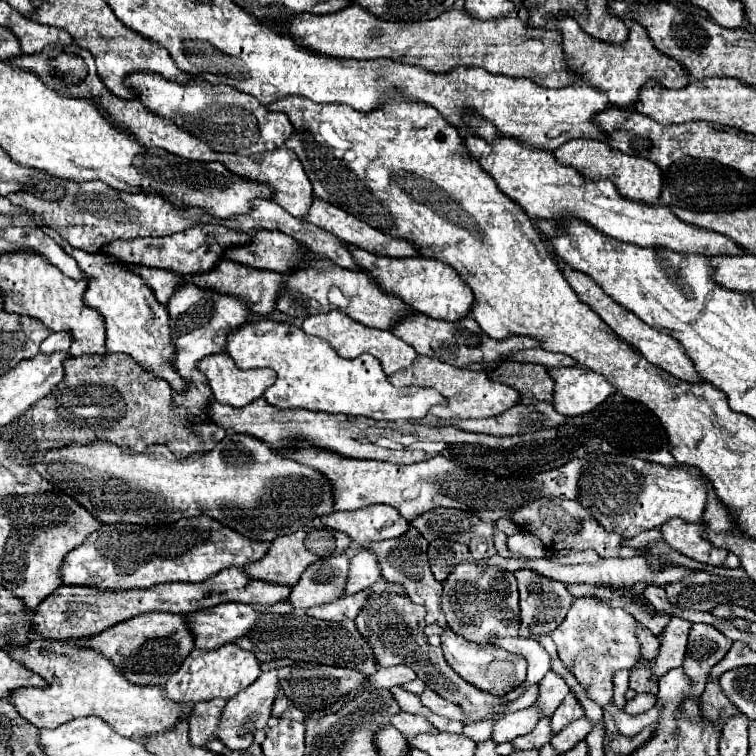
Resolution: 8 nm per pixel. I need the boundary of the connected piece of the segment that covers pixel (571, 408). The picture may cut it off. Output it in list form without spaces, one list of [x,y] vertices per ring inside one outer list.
[[[556,367],[548,369],[548,375],[554,379],[552,405],[566,417],[592,411],[616,391],[612,383],[584,367]]]

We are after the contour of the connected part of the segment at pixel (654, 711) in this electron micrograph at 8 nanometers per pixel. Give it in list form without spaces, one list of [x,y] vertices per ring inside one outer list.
[[[656,701],[656,705],[654,705],[650,711],[642,713],[642,715],[634,715],[634,717],[628,715],[628,713],[624,713],[624,711],[618,711],[618,707],[616,707],[614,703],[606,705],[606,707],[604,707],[604,713],[610,713],[610,715],[612,715],[612,719],[614,719],[616,727],[618,727],[618,731],[620,731],[622,735],[634,737],[634,735],[638,735],[644,727],[652,725],[654,721],[658,721],[658,717],[660,717],[658,703],[660,703],[660,701]]]

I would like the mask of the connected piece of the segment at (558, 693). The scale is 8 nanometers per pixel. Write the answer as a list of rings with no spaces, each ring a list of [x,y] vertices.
[[[548,671],[540,683],[540,699],[536,705],[542,709],[544,717],[552,717],[552,713],[556,711],[556,707],[564,701],[564,697],[568,693],[570,693],[570,689],[568,689],[566,681],[558,673]]]

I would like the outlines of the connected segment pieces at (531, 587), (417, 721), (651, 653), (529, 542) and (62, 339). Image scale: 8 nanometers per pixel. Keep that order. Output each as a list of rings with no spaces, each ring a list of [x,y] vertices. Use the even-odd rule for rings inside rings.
[[[524,567],[514,571],[514,577],[518,581],[518,591],[520,591],[520,609],[522,609],[522,625],[520,625],[520,635],[530,637],[530,635],[544,635],[552,633],[566,617],[568,607],[570,607],[570,595],[564,587],[564,583],[552,581],[544,575],[538,575],[536,571]]]
[[[400,711],[398,715],[394,715],[390,719],[390,723],[404,735],[404,737],[410,737],[410,735],[418,735],[418,731],[422,733],[438,733],[438,729],[434,729],[434,725],[430,721],[426,721],[424,717],[418,717],[418,715],[412,715],[412,713],[404,713]]]
[[[638,627],[636,629],[636,637],[638,637],[638,643],[640,643],[640,653],[642,653],[642,659],[646,661],[652,661],[656,655],[658,655],[658,637],[654,637],[646,627]]]
[[[518,531],[516,535],[508,537],[508,549],[512,553],[522,553],[528,559],[542,559],[548,555],[548,549],[544,547],[544,543],[528,531]]]
[[[60,331],[60,333],[52,333],[48,339],[42,341],[42,345],[40,345],[40,353],[50,355],[50,353],[54,353],[54,351],[68,351],[68,349],[70,349],[70,341],[72,341],[70,335],[64,333],[64,331]]]

